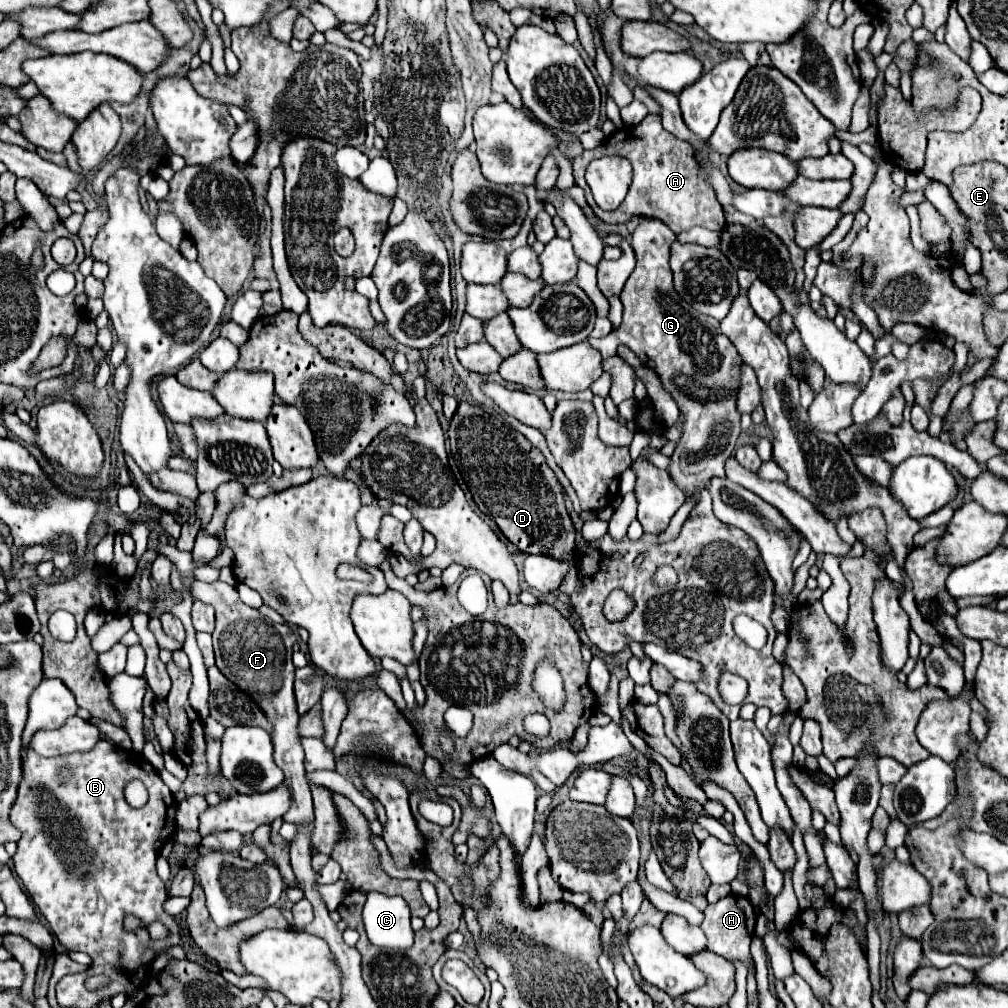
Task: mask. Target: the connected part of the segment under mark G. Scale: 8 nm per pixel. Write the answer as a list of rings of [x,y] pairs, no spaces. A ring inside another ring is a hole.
[[[646,216],[640,218],[640,224],[636,226],[630,240],[636,257],[636,268],[630,274],[628,282],[624,284],[620,296],[624,304],[624,320],[606,338],[588,340],[588,342],[596,350],[600,350],[603,359],[616,355],[619,345],[628,346],[644,366],[654,368],[664,390],[672,394],[672,398],[680,408],[680,414],[684,416],[684,426],[682,426],[682,436],[674,448],[674,454],[670,456],[668,474],[672,482],[686,496],[694,496],[706,484],[706,480],[710,480],[712,476],[724,476],[722,462],[726,462],[726,458],[730,458],[736,448],[736,440],[740,434],[740,412],[736,410],[736,394],[740,386],[740,368],[744,360],[740,358],[736,346],[720,332],[718,320],[694,310],[674,290],[672,270],[669,266],[670,247],[674,240],[676,234],[664,222]]]

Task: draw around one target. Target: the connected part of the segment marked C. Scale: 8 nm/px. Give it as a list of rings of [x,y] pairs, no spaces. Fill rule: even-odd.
[[[370,892],[362,916],[368,940],[374,946],[390,950],[412,946],[414,930],[410,926],[410,908],[404,898]]]

